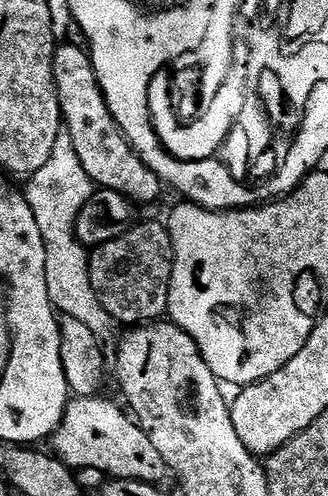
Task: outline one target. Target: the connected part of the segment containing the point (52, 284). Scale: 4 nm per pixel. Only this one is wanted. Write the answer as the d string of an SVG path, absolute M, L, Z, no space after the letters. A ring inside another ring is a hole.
M67 143L57 144L56 153L50 163L37 176L31 177L27 184L28 205L34 210L34 218L38 218L38 230L42 230L46 246L46 284L53 308L57 313L78 318L78 322L94 330L94 334L102 342L112 339L115 341L118 331L116 319L106 314L94 290L90 252L79 242L76 235L79 216L88 207L94 195L94 184L84 172L78 154Z

